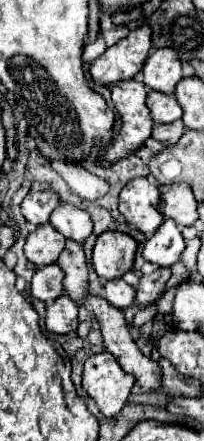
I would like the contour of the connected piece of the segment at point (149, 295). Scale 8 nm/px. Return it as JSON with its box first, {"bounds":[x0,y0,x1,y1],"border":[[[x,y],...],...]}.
{"bounds":[136,267,170,305],"border":[[[162,267],[150,275],[140,277],[140,283],[136,289],[136,303],[138,305],[154,303],[164,293],[168,279],[170,279],[170,269],[162,269]]]}

